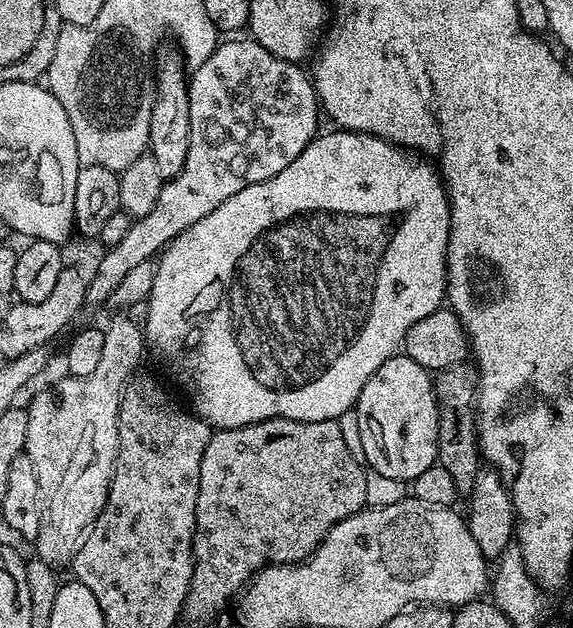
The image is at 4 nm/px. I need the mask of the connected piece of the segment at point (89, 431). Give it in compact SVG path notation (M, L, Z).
M129 314L114 316L110 320L110 325L105 325L104 355L101 356L94 373L87 376L63 375L63 380L58 380L51 388L46 388L43 392L36 393L34 401L28 404L26 408L26 413L28 414L28 434L26 435L26 447L24 450L28 454L28 458L32 458L32 466L36 466L36 486L38 487L38 497L40 498L40 534L34 541L34 547L36 547L35 555L37 559L55 568L61 568L64 565L67 567L73 563L82 541L86 538L87 532L93 528L96 518L104 510L104 502L108 498L108 490L112 482L112 474L116 466L116 454L118 453L118 411L120 410L120 402L122 401L122 391L125 390L127 384L131 383L132 377L135 375L133 372L137 370L138 363L142 360L142 352L144 356L144 332L140 324L134 321Z

